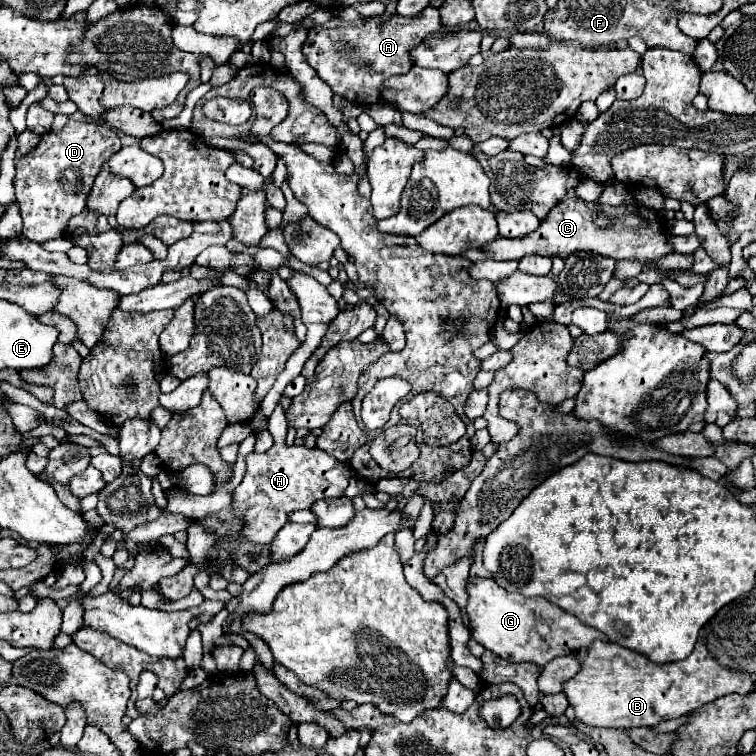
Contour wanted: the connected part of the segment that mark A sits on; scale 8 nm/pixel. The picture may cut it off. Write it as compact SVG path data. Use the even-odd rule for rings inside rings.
M427 7L423 11L423 17L413 19L393 15L383 25L379 25L377 19L359 19L353 23L331 19L325 25L317 25L309 31L303 45L303 55L307 63L317 71L317 75L333 89L335 95L341 95L357 105L373 105L379 101L381 83L385 79L393 75L405 75L405 71L413 67L413 57L409 55L409 49L417 47L431 31L439 31L439 27L441 19L439 9L435 7ZM345 49L351 49L355 53L355 61L341 55L341 51Z

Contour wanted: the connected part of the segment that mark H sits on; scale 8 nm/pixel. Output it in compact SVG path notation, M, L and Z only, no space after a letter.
M281 403L269 417L269 433L275 443L265 453L249 453L245 457L247 471L241 485L233 493L233 507L239 517L245 519L243 539L259 543L271 543L273 535L289 523L289 515L295 509L311 509L311 505L319 499L341 497L353 477L349 465L333 459L333 455L321 449L309 449L305 445L287 445L287 419Z

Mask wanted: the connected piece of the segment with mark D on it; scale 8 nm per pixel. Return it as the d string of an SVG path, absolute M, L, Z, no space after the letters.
M69 119L61 131L45 133L39 145L17 161L15 195L21 205L23 237L37 243L63 237L67 221L85 209L101 165L119 149L121 139L115 131L87 119Z

